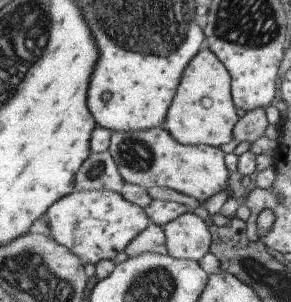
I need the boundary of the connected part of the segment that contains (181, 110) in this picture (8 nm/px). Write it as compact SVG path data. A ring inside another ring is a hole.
M198 50L180 74L180 82L161 126L178 144L218 147L232 140L232 128L238 119L231 99L228 71L210 50Z

